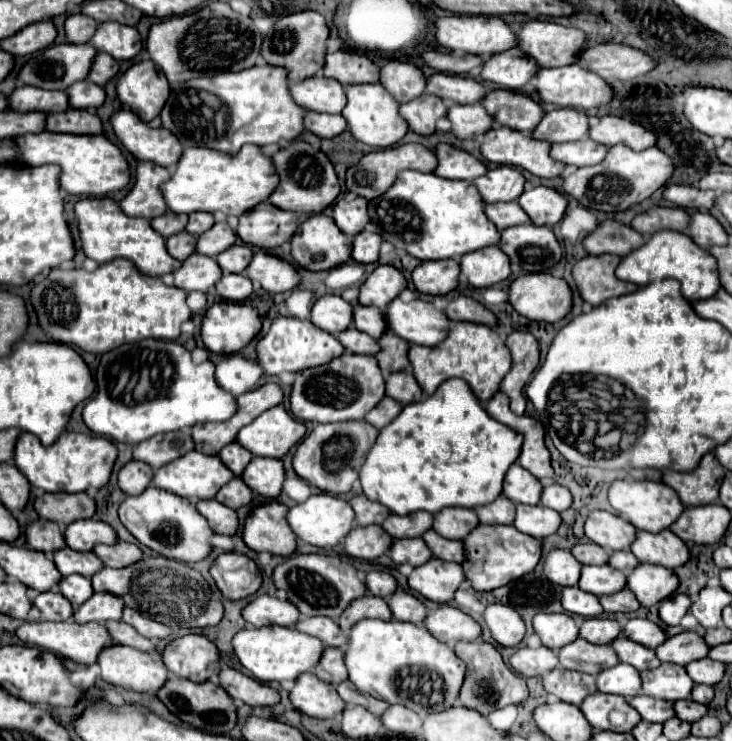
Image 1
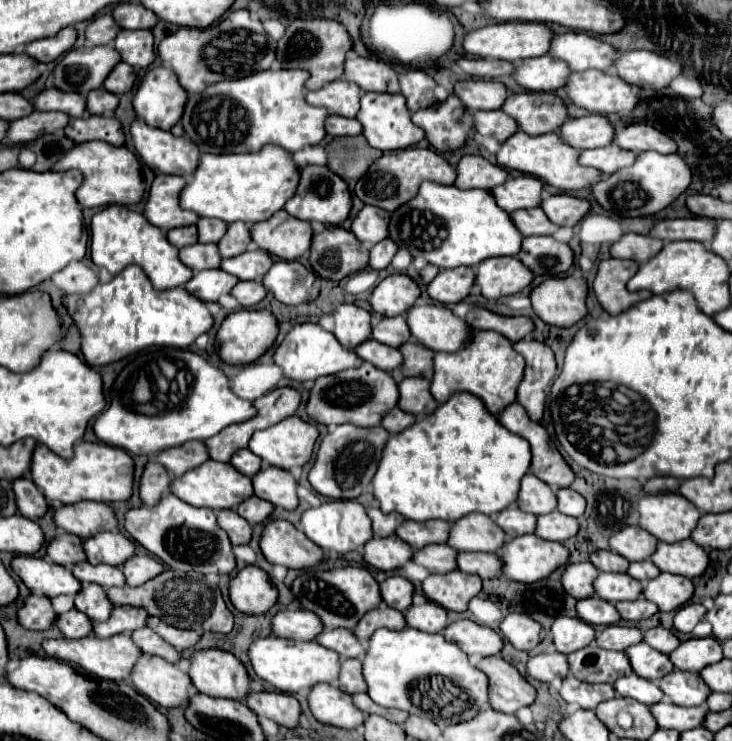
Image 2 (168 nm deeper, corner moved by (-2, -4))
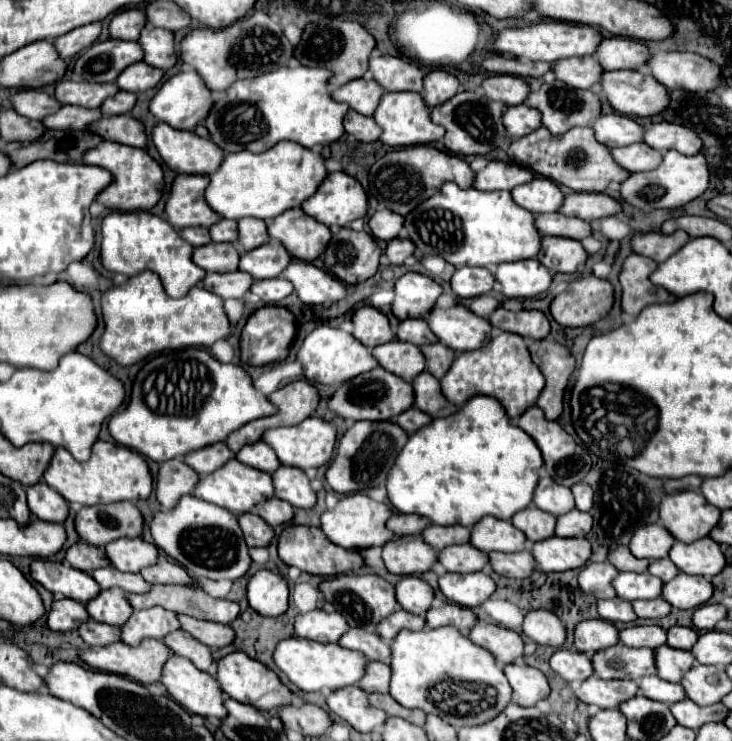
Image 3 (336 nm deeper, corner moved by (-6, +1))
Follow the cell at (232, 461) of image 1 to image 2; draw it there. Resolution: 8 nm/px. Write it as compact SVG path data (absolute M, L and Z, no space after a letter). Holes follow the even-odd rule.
M242 448L242 450L238 450L238 452L232 456L230 464L232 464L236 470L240 470L242 474L246 474L246 476L252 478L252 476L262 468L262 458L256 456L252 450Z

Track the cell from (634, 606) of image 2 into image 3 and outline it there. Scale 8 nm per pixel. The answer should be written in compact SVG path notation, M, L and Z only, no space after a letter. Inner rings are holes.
M662 597L638 599L638 601L632 601L632 607L634 607L634 613L642 619L660 619L672 611L668 601L664 601Z

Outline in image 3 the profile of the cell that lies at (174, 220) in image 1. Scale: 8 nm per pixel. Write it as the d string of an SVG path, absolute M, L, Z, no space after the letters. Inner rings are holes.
M186 227L186 229L180 229L180 237L182 237L184 241L188 241L192 247L208 245L208 243L212 241L206 227Z

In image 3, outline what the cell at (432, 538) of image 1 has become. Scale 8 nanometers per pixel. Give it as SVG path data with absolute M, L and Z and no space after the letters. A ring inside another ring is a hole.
M530 549L518 553L488 553L488 565L494 573L508 579L526 579L534 571L534 561Z

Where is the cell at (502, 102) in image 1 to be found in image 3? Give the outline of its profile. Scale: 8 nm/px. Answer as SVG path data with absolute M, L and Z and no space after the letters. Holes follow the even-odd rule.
M548 81L526 99L528 107L542 113L542 125L560 135L572 127L584 127L600 115L598 95L584 89L574 89L562 81Z

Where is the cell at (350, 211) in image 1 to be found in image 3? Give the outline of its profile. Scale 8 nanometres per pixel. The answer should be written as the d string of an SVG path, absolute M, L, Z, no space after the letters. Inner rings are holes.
M378 209L370 221L370 233L376 237L376 239L382 239L382 241L390 241L394 237L398 237L402 225L404 225L404 217L398 215L398 213L392 213L390 209Z

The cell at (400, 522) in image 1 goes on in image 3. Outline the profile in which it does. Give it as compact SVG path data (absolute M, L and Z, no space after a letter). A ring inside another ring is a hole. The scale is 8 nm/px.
M428 525L422 531L422 539L434 551L440 551L454 543L468 543L468 537L470 537L470 529L462 527L462 525L446 525L446 527L444 525Z

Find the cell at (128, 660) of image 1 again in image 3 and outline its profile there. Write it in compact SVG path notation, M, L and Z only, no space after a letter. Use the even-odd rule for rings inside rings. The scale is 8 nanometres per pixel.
M172 653L166 659L160 683L168 689L172 699L194 715L222 719L226 713L222 705L222 691L216 685L216 679L180 655Z

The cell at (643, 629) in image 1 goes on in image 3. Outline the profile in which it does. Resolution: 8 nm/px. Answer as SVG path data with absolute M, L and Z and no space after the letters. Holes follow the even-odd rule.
M670 627L666 645L674 647L674 649L692 649L692 645L696 643L696 637L698 637L698 633L690 627Z

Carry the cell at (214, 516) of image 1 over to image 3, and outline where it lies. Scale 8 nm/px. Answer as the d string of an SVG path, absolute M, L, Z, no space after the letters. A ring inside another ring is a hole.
M248 511L248 513L238 515L238 525L244 533L248 547L256 547L256 545L266 547L274 537L274 531L260 517L256 517L256 513Z

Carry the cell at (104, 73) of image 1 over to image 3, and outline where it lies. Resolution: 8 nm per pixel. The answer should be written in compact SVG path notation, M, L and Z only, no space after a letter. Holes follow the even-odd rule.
M140 61L140 63L132 63L130 67L126 67L118 79L116 79L116 85L122 89L122 91L130 91L130 93L140 93L140 91L146 91L146 89L152 89L154 85L160 83L164 71L156 69L156 67L150 67L148 63Z

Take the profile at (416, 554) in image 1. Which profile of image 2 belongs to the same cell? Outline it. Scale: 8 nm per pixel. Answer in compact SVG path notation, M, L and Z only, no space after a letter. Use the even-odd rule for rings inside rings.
M430 544L422 550L414 552L414 562L428 568L432 574L448 574L456 570L456 550L452 550L448 544Z

